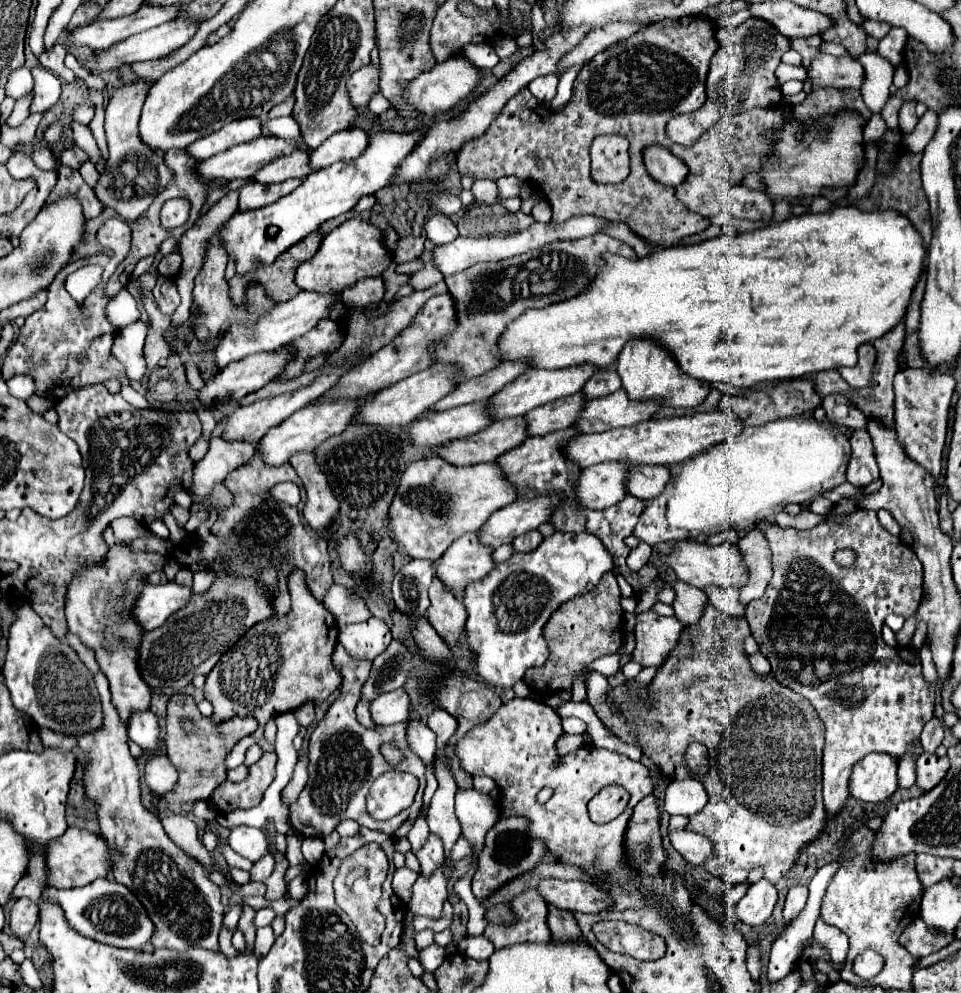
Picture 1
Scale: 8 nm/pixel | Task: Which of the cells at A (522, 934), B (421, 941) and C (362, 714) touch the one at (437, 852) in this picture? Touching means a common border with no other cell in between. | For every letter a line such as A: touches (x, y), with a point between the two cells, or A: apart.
A: apart
B: apart
C: apart

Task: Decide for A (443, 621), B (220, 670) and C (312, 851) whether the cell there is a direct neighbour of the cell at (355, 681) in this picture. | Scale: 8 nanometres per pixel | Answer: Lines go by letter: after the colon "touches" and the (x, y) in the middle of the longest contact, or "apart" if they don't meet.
A: apart
B: touches (334, 667)
C: touches (313, 837)

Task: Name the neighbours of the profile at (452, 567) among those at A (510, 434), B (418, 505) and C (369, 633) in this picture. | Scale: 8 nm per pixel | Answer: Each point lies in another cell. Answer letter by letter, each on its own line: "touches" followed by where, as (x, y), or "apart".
A: apart
B: touches (452, 543)
C: apart

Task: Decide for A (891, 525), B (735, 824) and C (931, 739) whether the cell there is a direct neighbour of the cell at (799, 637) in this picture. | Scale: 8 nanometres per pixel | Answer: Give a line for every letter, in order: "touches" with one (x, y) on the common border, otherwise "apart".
A: touches (884, 527)
B: touches (824, 734)
C: touches (921, 732)

